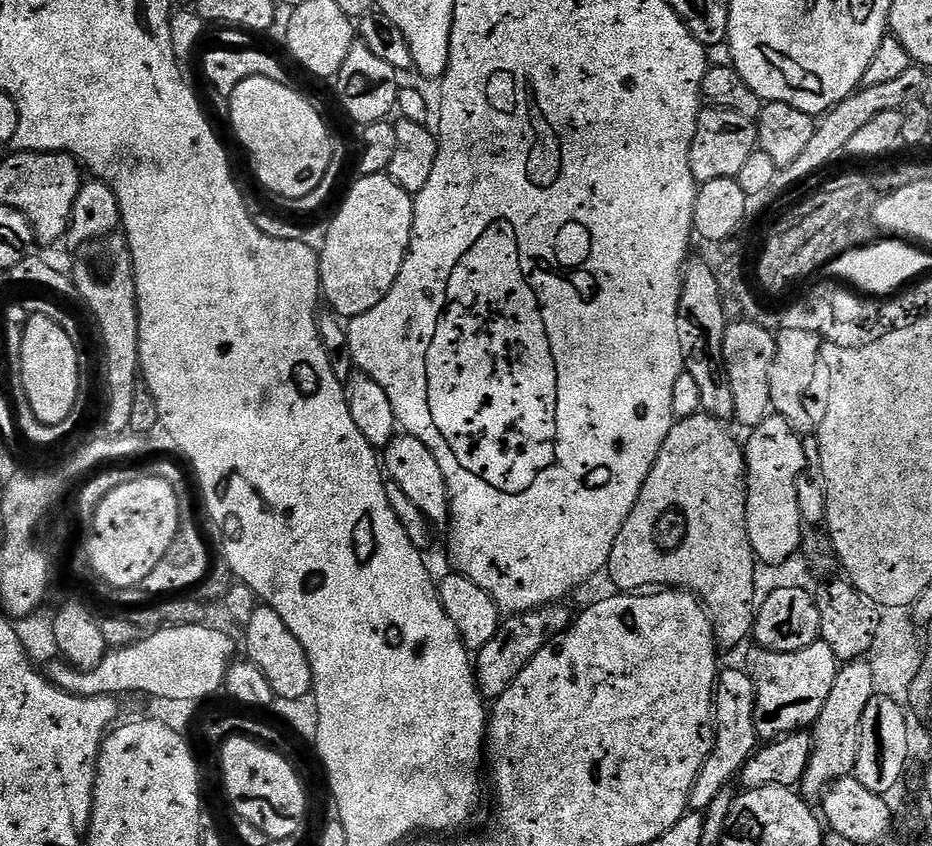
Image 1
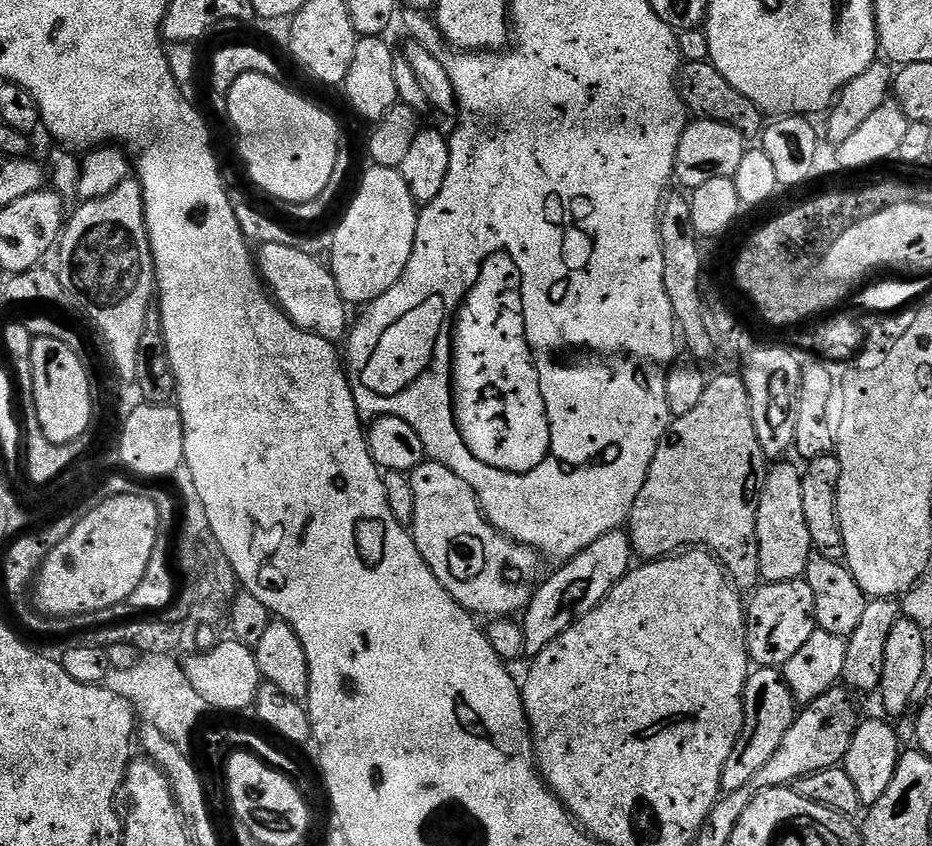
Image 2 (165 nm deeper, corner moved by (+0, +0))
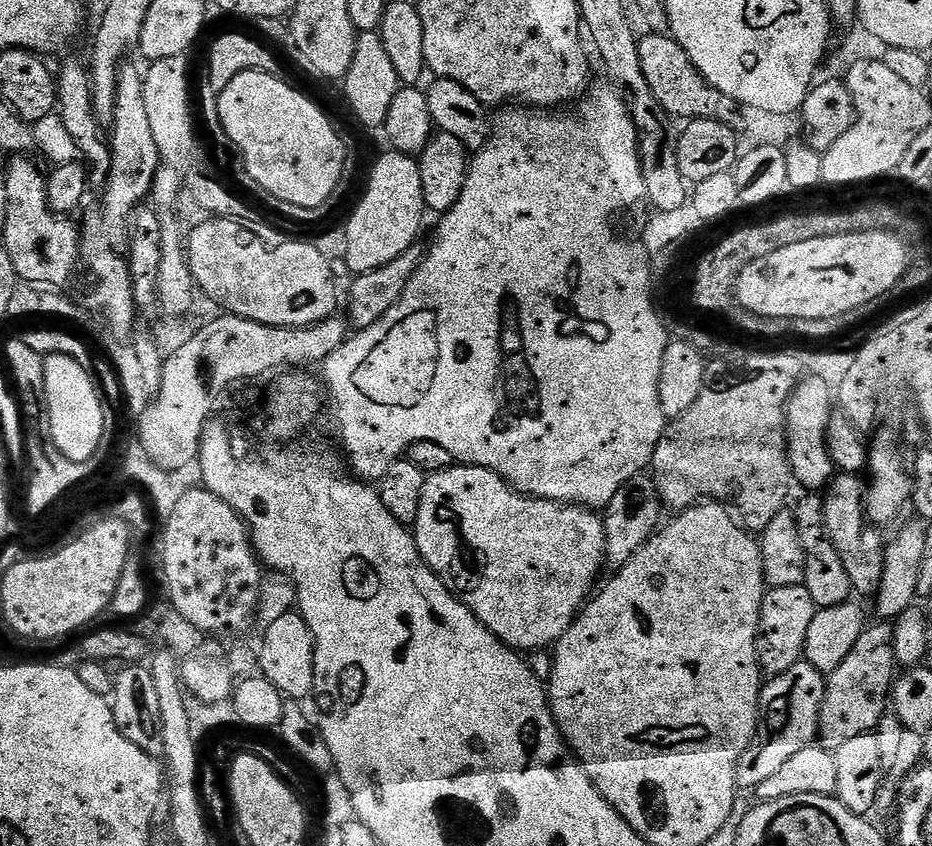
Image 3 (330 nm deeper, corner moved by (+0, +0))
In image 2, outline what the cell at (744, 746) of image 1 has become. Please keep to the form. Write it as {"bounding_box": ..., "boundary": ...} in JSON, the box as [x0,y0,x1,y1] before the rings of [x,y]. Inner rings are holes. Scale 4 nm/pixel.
{"bounding_box":[721,668,798,792],"boundary":[[[756,668],[749,671],[746,690],[744,691],[744,721],[738,742],[734,750],[730,750],[730,758],[726,758],[726,766],[722,770],[721,789],[724,792],[733,792],[746,786],[782,744],[786,738],[786,730],[790,730],[793,720],[796,719],[798,705],[792,696],[784,674],[778,668]]]}

